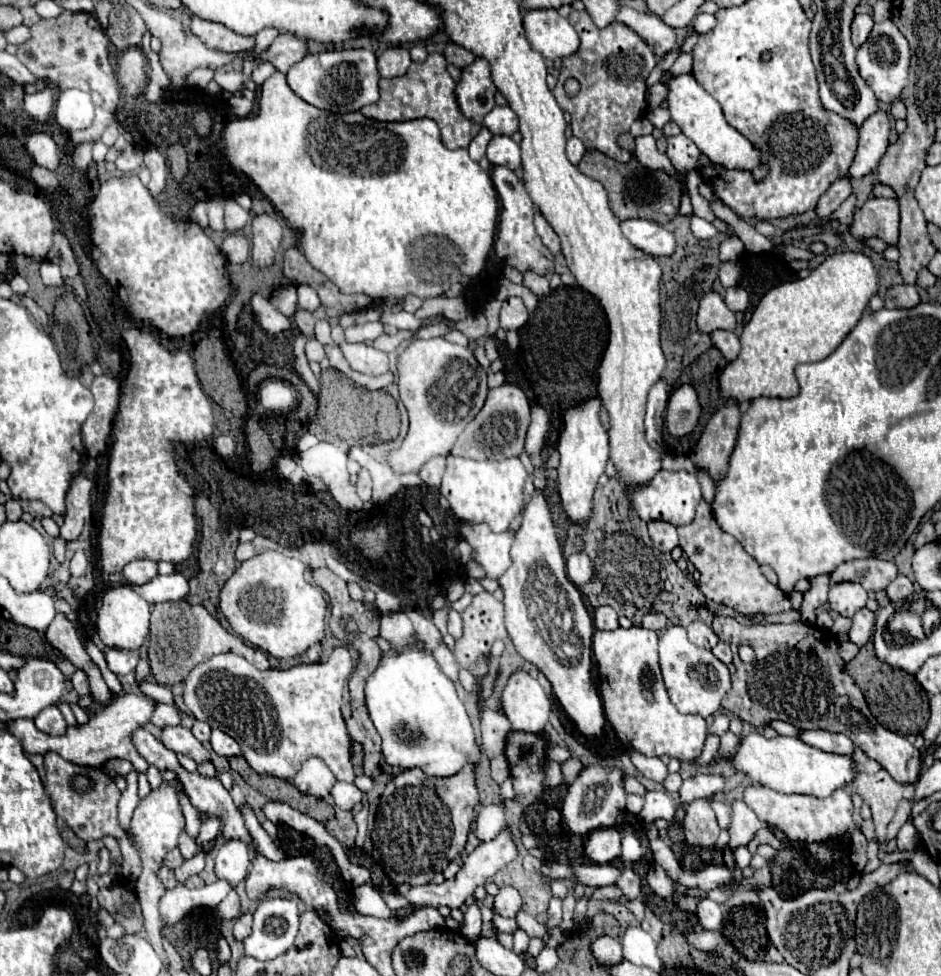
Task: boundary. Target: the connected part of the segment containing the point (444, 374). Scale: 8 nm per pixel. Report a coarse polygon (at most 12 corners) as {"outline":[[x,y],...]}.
{"outline":[[444,338],[398,358],[410,430],[396,472],[446,456],[482,410],[486,370]]}

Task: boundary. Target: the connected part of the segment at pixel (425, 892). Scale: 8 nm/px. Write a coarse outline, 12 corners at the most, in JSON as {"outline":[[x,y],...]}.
{"outline":[[510,828],[466,856],[456,878],[414,886],[412,906],[460,908],[474,888],[518,858]]}

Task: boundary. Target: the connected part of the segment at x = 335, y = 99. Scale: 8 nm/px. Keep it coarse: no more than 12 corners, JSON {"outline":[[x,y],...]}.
{"outline":[[370,50],[308,54],[288,86],[328,112],[378,102]]}

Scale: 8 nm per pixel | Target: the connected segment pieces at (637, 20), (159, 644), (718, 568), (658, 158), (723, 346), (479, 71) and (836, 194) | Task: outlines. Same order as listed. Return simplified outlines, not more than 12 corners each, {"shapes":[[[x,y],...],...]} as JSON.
{"shapes":[[[622,4],[624,22],[664,56],[678,48],[676,32],[654,14]],[[186,600],[152,608],[148,662],[158,684],[184,682],[216,654],[270,668]],[[702,498],[680,548],[700,592],[744,616],[790,598],[722,532]],[[650,134],[636,138],[634,154],[642,166],[680,174],[656,150]],[[726,330],[712,332],[714,346],[728,362],[738,358],[740,340]],[[484,58],[462,68],[454,94],[464,118],[482,124],[498,90]],[[850,178],[836,180],[818,200],[816,216],[830,216],[848,196]]]}

